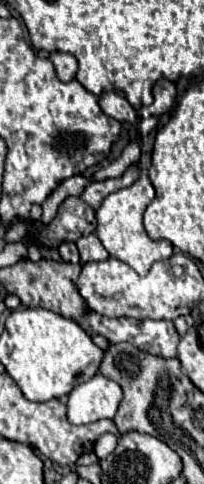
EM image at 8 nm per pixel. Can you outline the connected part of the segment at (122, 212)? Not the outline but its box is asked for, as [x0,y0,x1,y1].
[96,153,174,276]

